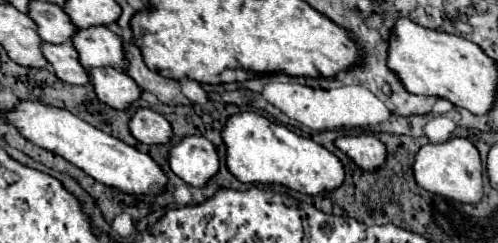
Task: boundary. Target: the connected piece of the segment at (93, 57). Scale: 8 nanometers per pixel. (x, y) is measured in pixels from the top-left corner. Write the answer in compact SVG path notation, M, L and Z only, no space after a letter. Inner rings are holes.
M108 27L80 29L72 39L74 49L80 53L80 63L92 67L116 67L126 71L126 51L122 51L122 37Z

